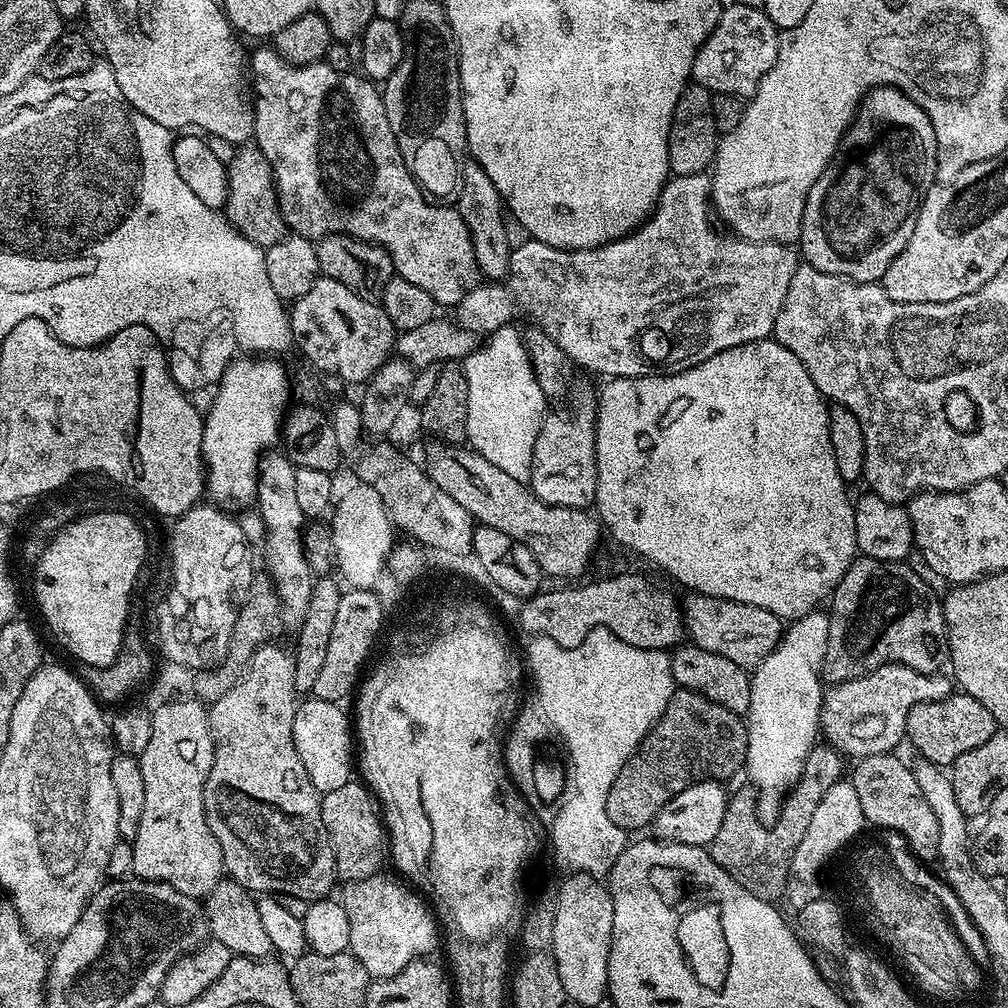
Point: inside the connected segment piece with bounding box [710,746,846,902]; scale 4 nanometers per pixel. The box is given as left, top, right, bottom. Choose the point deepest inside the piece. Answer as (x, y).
(759, 858)

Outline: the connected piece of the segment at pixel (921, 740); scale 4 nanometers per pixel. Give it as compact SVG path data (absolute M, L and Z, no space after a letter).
M957 691L941 700L927 700L910 710L906 718L906 740L916 747L920 758L937 766L951 766L966 750L982 746L998 730L994 714L978 698Z

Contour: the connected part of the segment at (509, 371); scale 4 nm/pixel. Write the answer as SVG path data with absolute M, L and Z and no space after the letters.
M508 322L501 324L495 332L491 333L491 335L485 339L488 340L485 344L483 341L483 343L474 349L470 355L465 356L462 361L464 377L466 378L466 386L468 387L468 413L466 414L466 430L468 431L467 443L470 445L472 451L480 452L494 466L498 466L498 470L502 470L504 473L510 474L510 478L518 478L519 480L527 481L532 475L532 451L534 450L534 442L540 433L540 422L546 415L546 407L544 408L546 397L543 390L538 386L538 378L532 369L532 363L528 357L528 351L524 348L521 331L511 328L512 326L513 325Z

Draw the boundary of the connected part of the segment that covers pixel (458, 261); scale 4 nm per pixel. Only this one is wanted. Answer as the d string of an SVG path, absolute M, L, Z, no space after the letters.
M269 51L268 72L260 76L260 81L254 84L254 105L256 115L255 135L264 143L263 155L268 157L270 166L274 168L274 178L276 179L276 197L280 203L280 213L285 225L295 235L307 236L309 240L315 242L323 236L334 232L342 232L349 236L356 237L357 240L371 240L374 244L379 244L381 248L388 251L388 257L392 259L392 267L395 275L406 278L406 282L414 282L414 286L422 286L430 298L434 298L437 306L455 306L459 300L466 298L466 294L475 288L481 279L480 267L474 258L474 246L470 242L470 230L466 230L466 222L462 222L459 212L455 207L446 205L444 202L433 202L426 198L416 179L408 172L404 164L402 154L398 150L398 142L394 138L394 130L390 130L390 122L386 118L386 106L381 89L373 81L349 70L339 72L334 70L327 62L317 62L314 64L290 64L279 52Z

